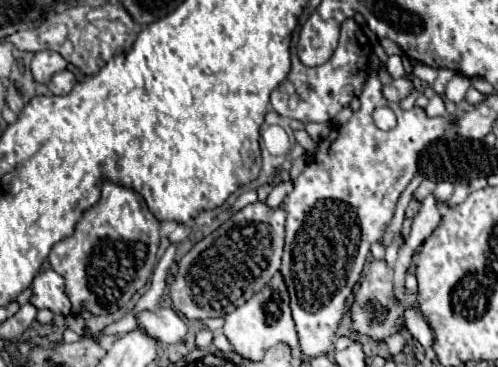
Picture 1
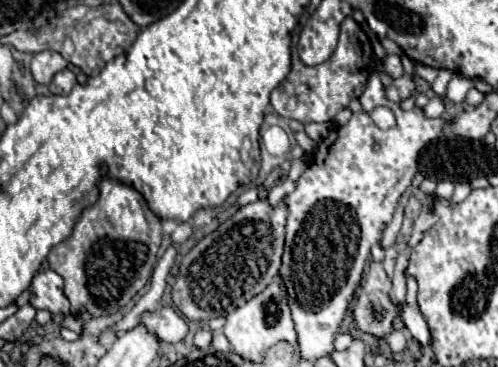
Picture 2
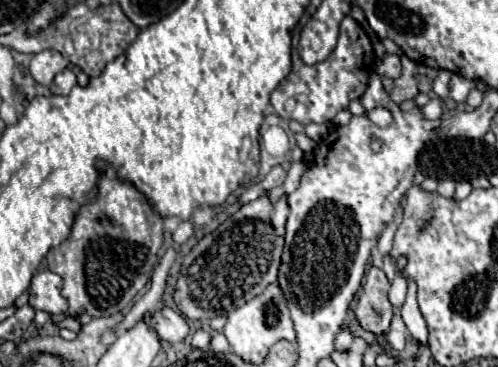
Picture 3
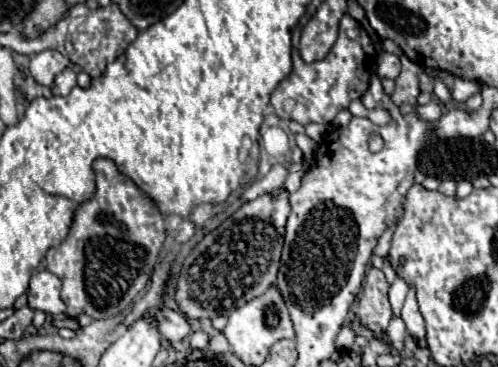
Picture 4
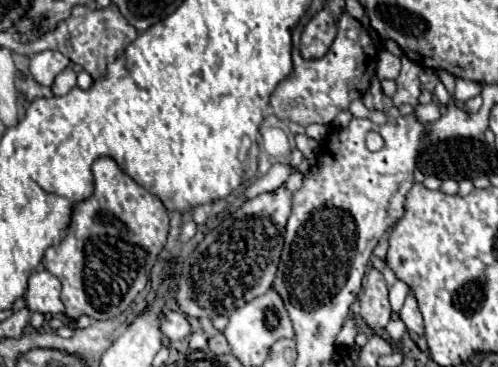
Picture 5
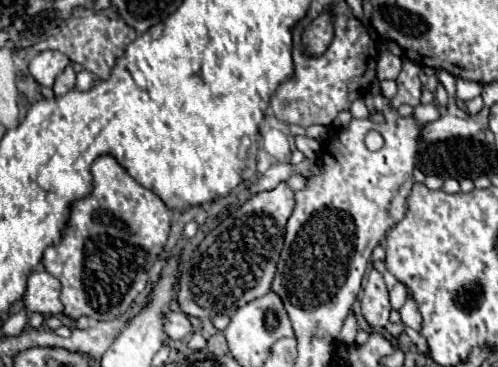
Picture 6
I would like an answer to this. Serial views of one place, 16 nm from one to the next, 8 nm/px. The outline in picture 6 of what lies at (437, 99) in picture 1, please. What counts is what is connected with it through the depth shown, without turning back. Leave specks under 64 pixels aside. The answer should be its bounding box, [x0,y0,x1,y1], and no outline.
[412,104,438,124]

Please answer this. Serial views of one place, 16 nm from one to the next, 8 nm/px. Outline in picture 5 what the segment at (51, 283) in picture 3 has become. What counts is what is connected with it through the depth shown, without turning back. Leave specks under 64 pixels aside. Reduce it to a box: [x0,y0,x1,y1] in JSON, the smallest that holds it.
[26,270,64,316]

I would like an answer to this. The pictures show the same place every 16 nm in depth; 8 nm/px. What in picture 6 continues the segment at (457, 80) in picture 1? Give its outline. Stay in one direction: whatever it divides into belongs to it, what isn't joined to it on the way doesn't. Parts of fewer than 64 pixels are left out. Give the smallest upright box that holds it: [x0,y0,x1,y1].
[456,80,482,100]

